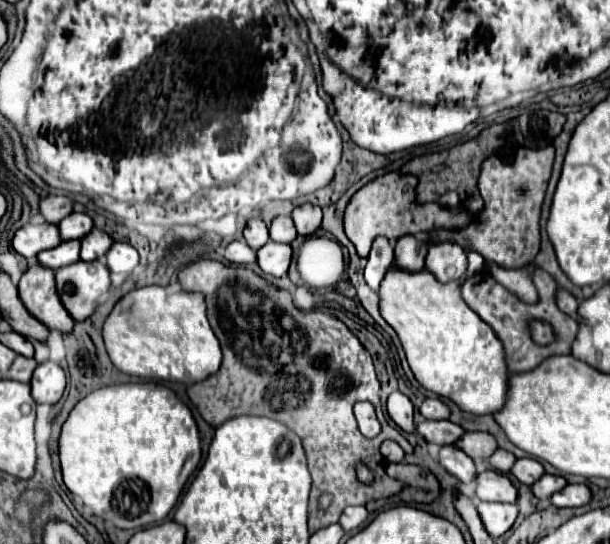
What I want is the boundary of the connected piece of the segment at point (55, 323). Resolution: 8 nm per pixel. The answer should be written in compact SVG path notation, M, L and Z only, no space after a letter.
M31 267L19 281L19 297L25 303L27 311L39 319L49 331L61 331L63 335L71 333L75 321L63 307L57 289L53 271L47 267Z

